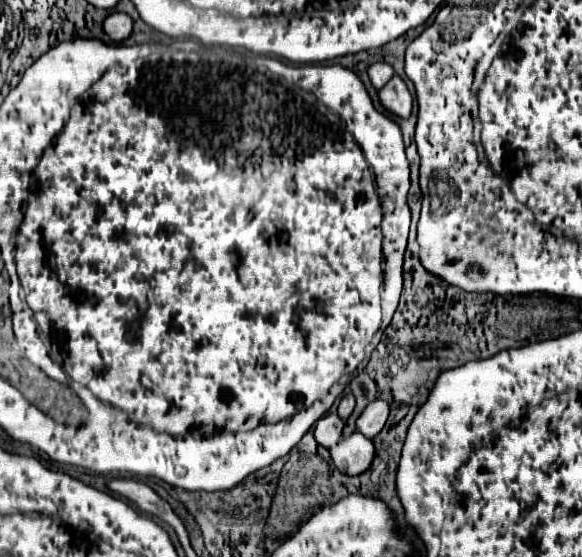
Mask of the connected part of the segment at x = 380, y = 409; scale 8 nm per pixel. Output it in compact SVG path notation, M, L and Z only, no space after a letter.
M373 400L367 404L363 414L357 418L357 430L363 436L373 438L381 432L387 418L389 418L389 404L385 400Z

